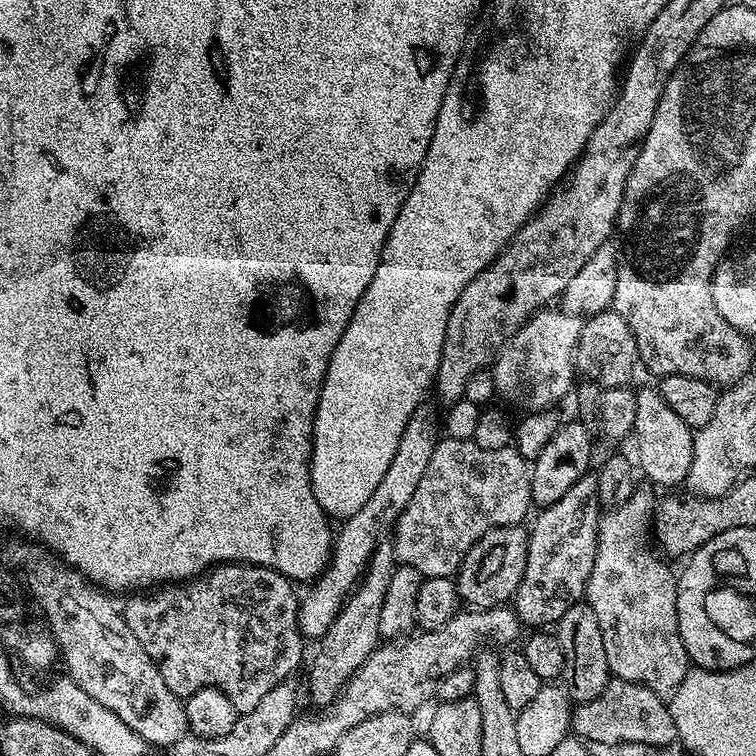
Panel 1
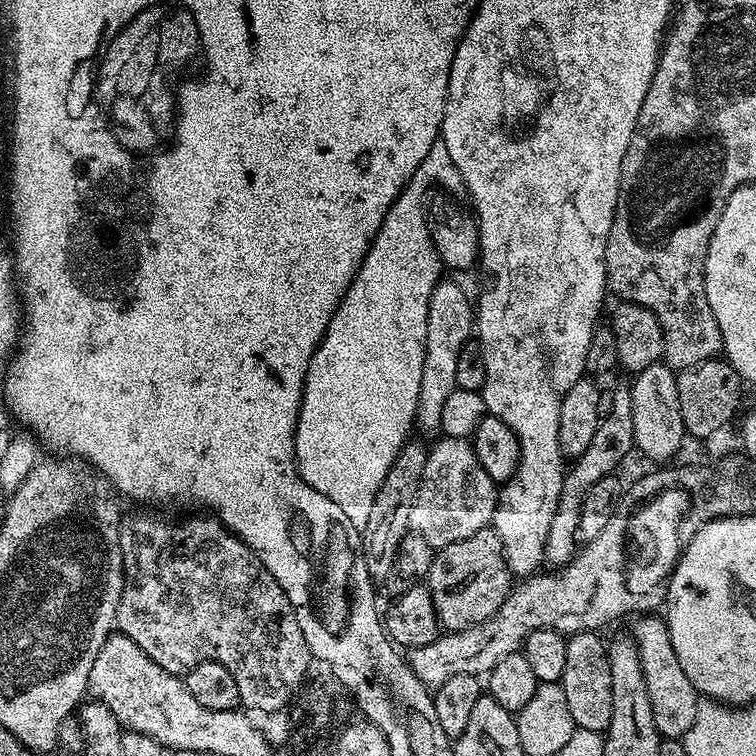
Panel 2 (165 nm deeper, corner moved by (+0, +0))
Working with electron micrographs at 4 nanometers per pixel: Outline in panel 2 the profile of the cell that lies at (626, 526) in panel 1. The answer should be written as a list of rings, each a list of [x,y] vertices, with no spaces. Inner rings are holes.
[[[644,616],[630,629],[630,635],[640,655],[654,726],[664,740],[680,740],[690,730],[690,726],[694,726],[698,693],[690,678],[686,678],[686,673],[682,671],[678,654],[674,654],[667,623],[661,617],[659,620],[656,616]]]

